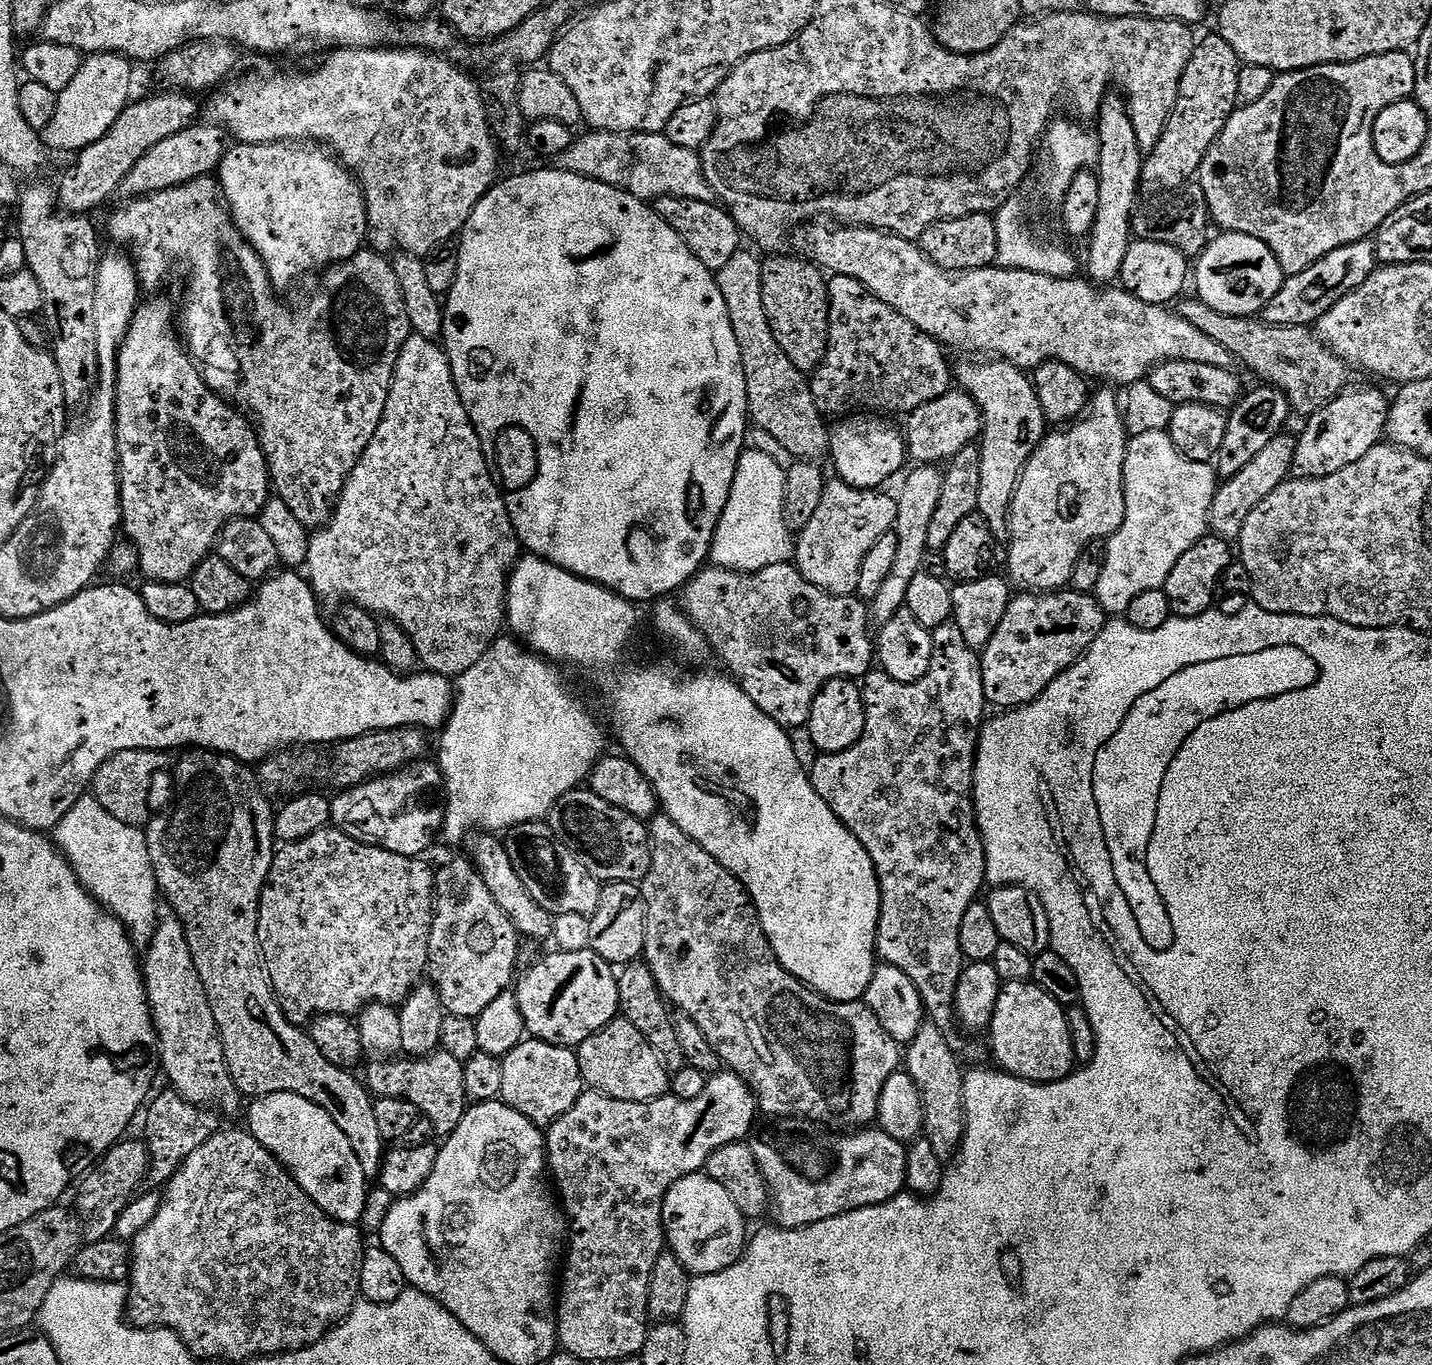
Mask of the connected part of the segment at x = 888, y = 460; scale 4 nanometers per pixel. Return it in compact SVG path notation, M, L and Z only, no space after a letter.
M849 414L839 422L831 425L828 434L827 455L832 456L832 464L836 467L835 475L844 484L851 488L867 488L869 490L880 490L885 486L884 483L903 466L906 461L906 440L892 424L887 424L887 419L881 418L876 414Z

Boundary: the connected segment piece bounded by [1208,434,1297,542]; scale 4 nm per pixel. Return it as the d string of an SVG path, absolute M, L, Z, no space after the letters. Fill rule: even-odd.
M1281 434L1275 436L1254 458L1254 462L1249 462L1243 470L1238 470L1238 474L1227 477L1217 487L1216 497L1208 511L1208 526L1211 535L1218 536L1222 540L1236 542L1240 539L1240 531L1246 522L1246 518L1268 495L1289 479L1292 471L1292 459L1296 453L1297 437L1295 435Z

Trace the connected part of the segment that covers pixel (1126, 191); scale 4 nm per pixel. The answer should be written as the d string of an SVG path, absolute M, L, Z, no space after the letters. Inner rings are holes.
M1105 97L1098 109L1100 125L1094 128L1094 134L1100 139L1100 160L1094 173L1098 180L1098 212L1088 244L1087 279L1096 286L1108 286L1119 277L1126 250L1132 243L1132 217L1138 208L1136 191L1142 188L1142 153L1134 134L1132 118L1126 111L1125 103Z

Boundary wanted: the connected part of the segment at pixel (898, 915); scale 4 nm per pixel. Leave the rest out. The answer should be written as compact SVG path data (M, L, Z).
M940 622L937 628L931 629L932 657L930 658L930 670L918 682L903 684L892 680L882 670L870 670L862 678L862 695L864 697L864 729L854 746L850 746L845 752L833 752L820 754L815 758L812 768L810 764L810 779L812 786L830 810L840 821L848 827L866 854L871 858L876 868L876 881L880 884L880 921L876 926L876 955L881 961L906 974L910 982L914 984L924 1004L925 1013L929 1017L936 1018L940 1008L953 1003L956 996L956 983L960 981L960 974L966 967L964 952L960 949L960 927L962 926L962 914L972 904L977 903L980 887L985 887L984 874L984 839L980 836L980 827L976 825L976 806L972 798L972 777L976 766L976 749L978 747L978 729L985 719L984 708L984 683L980 673L980 656L973 649L966 646L962 638L962 630L951 622Z

